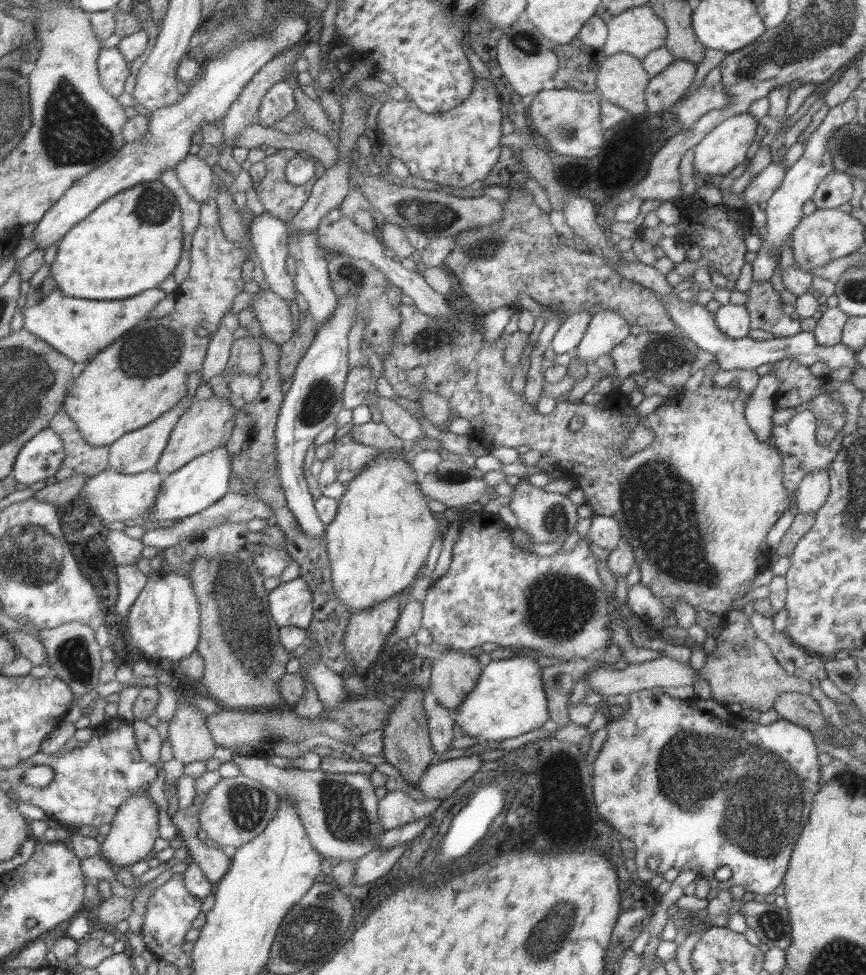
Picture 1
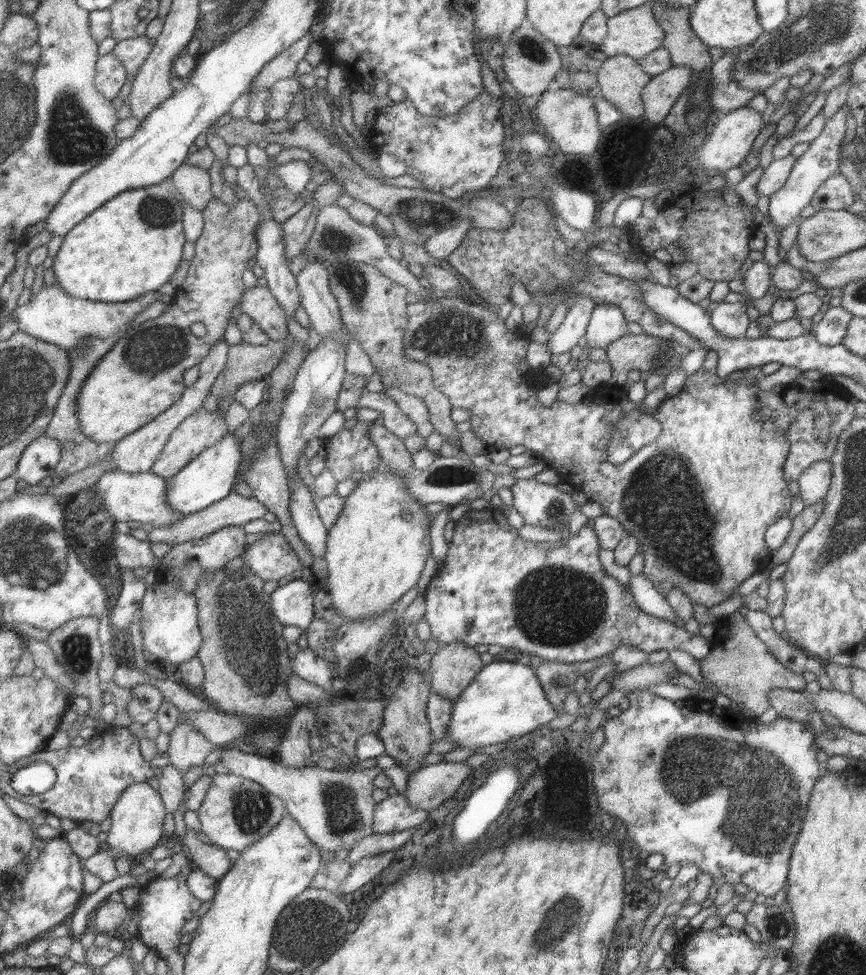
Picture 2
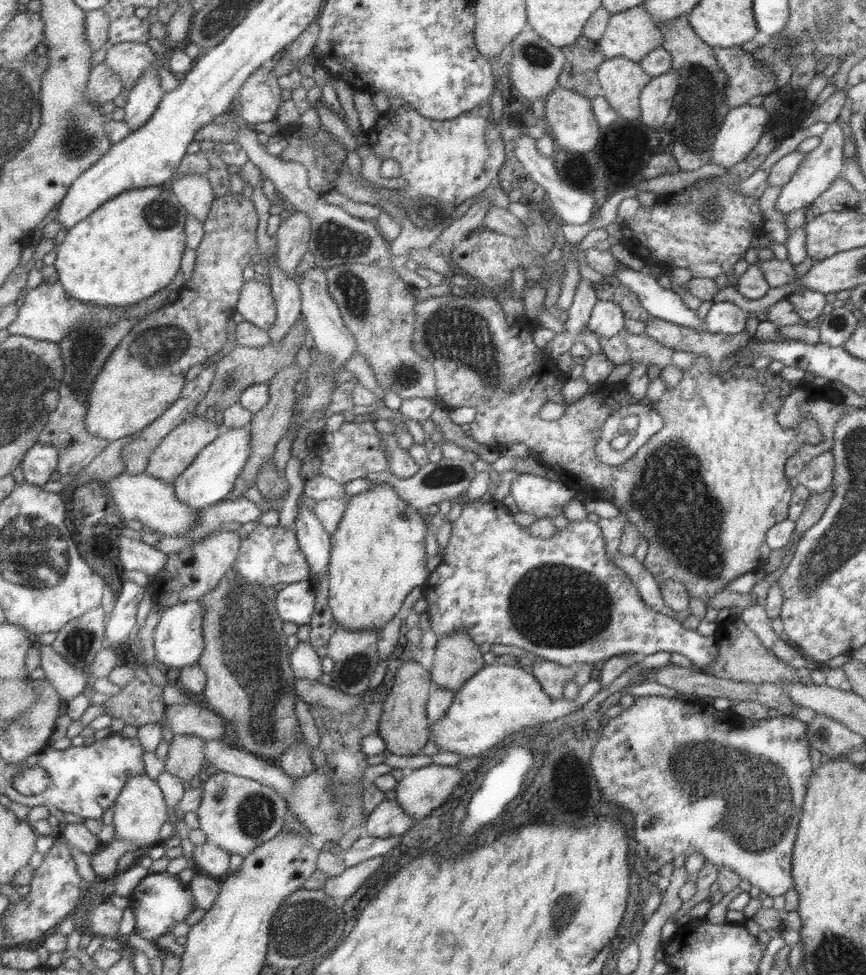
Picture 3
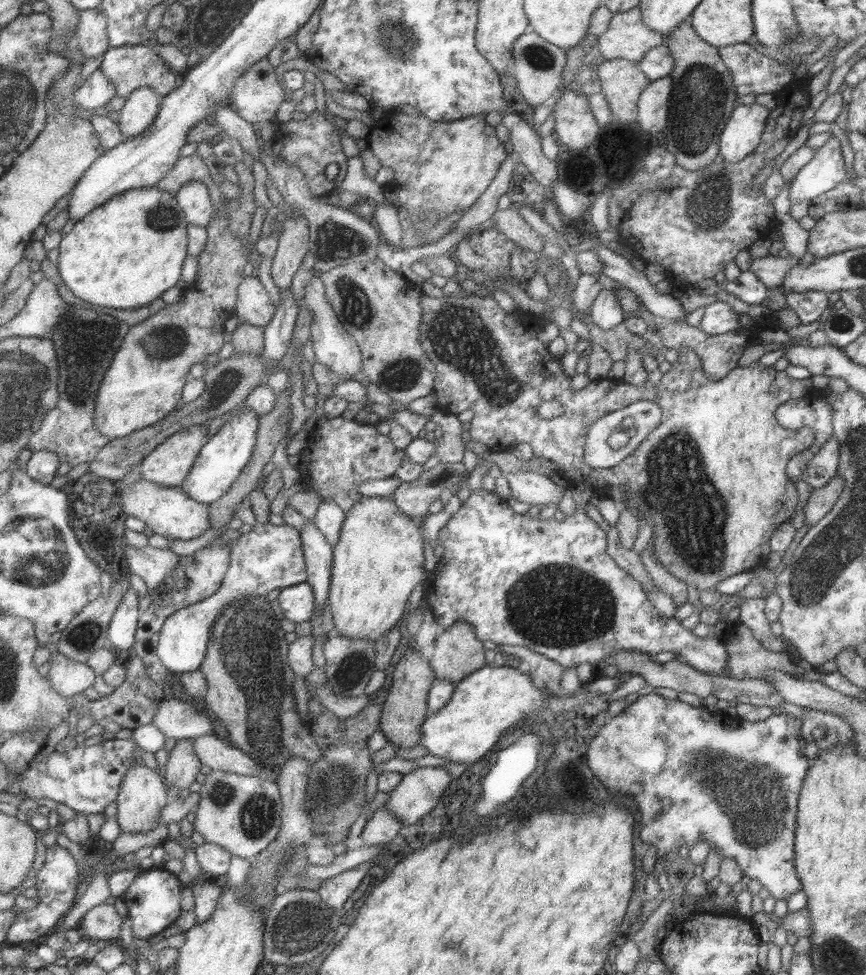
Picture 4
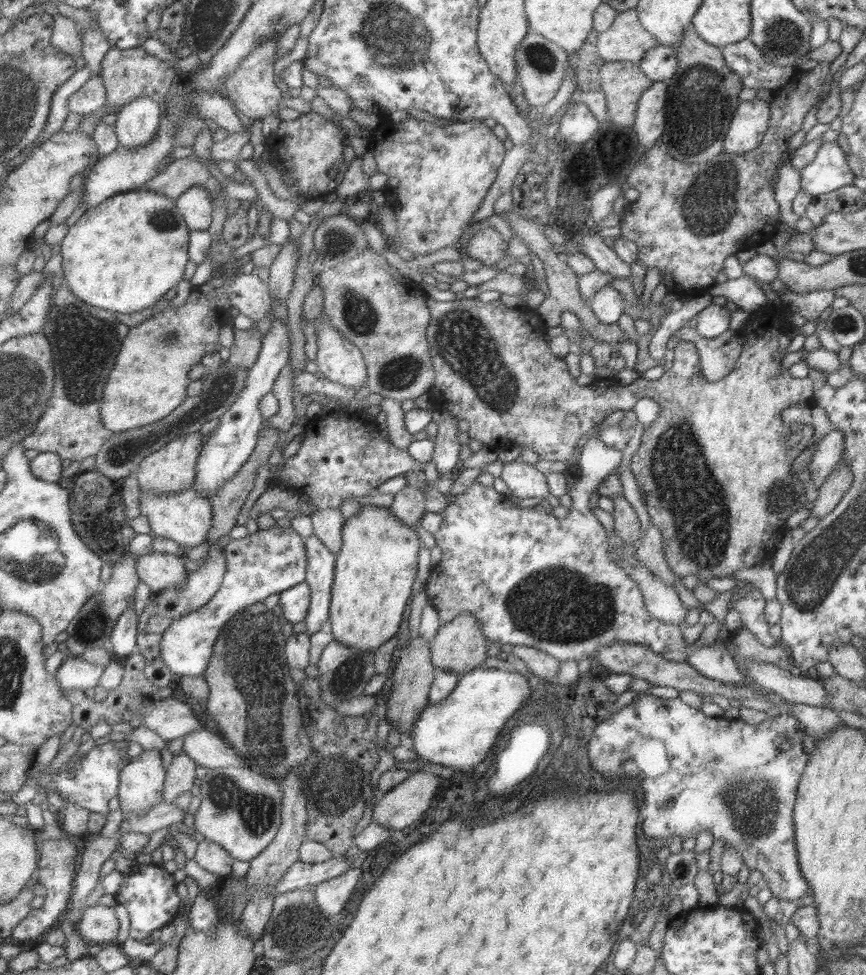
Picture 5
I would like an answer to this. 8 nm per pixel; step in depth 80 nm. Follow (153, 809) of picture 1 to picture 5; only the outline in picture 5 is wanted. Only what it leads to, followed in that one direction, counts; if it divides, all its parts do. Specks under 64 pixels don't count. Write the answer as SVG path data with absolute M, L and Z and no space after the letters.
M144 751L122 771L118 798L124 817L145 815L166 800L168 771L163 766L160 751Z

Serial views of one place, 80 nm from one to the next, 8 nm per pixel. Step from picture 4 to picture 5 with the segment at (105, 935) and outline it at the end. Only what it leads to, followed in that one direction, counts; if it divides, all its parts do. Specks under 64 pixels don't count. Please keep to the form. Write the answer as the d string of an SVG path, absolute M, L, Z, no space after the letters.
M96 904L83 912L82 919L75 925L75 928L78 942L115 944L119 938L121 924L119 924L114 907Z

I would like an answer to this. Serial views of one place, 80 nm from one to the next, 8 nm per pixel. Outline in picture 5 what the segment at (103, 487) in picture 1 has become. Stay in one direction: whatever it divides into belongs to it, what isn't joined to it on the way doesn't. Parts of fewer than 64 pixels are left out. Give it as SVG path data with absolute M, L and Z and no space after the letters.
M193 488L181 492L161 493L160 495L142 492L140 494L140 509L141 514L148 518L153 533L171 539L187 548L207 542L210 530L214 525L212 501Z

